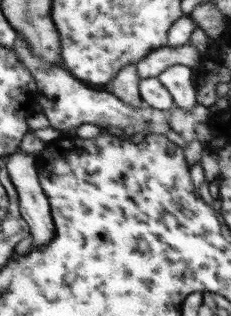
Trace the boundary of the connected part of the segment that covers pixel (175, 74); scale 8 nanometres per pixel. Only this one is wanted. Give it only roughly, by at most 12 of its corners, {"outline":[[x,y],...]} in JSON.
{"outline":[[173,64],[155,76],[173,104],[197,104],[190,67]]}

